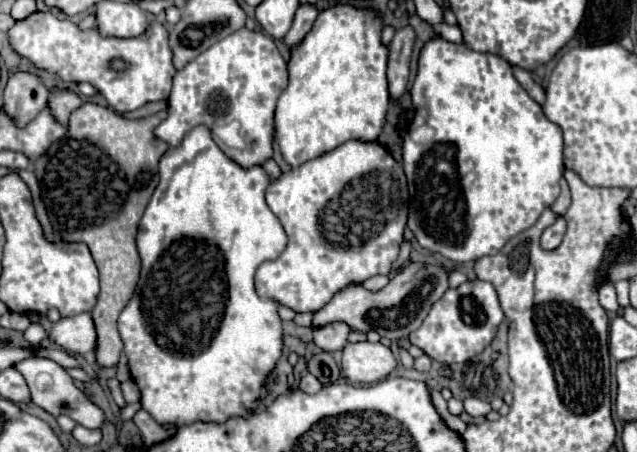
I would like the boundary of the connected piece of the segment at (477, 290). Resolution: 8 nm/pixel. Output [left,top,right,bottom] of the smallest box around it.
[409,280,503,364]

